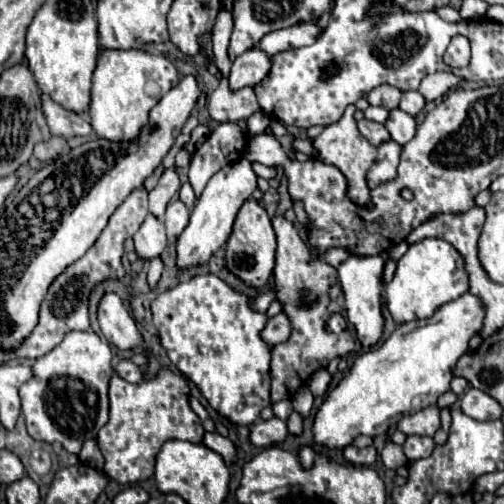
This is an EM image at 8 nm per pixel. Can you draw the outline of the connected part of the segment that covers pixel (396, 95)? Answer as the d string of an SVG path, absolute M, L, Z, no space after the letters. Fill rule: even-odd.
M379 85L377 89L373 89L367 95L367 101L371 105L381 105L381 107L385 107L389 111L399 107L399 99L401 99L401 91L399 89L393 89L391 85Z

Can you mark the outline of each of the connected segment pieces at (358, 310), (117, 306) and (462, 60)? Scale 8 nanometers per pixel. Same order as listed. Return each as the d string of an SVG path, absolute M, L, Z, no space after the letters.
M381 253L377 257L353 257L349 255L347 261L343 261L337 267L337 275L339 275L339 283L345 295L345 311L347 311L347 319L355 325L357 329L357 337L361 341L361 345L365 349L371 349L373 345L377 345L377 341L381 339L383 333L383 315L381 315L381 273L383 273L383 265L387 261L387 253Z
M107 293L99 305L99 325L109 343L121 351L139 349L143 335L139 333L133 317L125 309L123 301L115 293Z
M455 35L445 51L445 63L451 67L465 67L469 63L469 39Z

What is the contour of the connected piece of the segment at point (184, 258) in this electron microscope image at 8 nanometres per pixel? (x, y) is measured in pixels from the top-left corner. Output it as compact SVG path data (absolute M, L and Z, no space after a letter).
M243 157L235 163L229 163L225 169L221 169L219 173L215 173L207 187L203 189L201 197L197 199L191 217L189 217L189 225L183 229L183 233L177 239L177 267L179 271L187 271L195 265L203 265L209 261L209 257L225 245L225 241L229 239L235 215L239 211L239 207L243 205L243 201L247 201L251 197L251 193L257 189L257 175L251 169L251 163Z

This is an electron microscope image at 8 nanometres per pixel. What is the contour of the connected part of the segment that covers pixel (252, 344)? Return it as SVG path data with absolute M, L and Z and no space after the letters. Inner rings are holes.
M211 273L159 293L151 303L151 313L167 357L201 391L209 407L239 427L255 423L261 409L271 405L269 345L259 337L267 315L253 311L245 295L235 293ZM249 395L261 397L259 403L247 403Z

